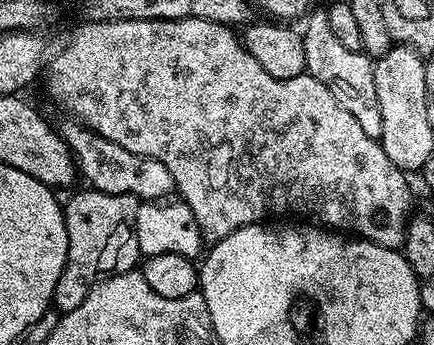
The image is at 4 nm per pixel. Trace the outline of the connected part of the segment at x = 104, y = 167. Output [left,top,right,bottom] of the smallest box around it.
[60,118,175,202]

